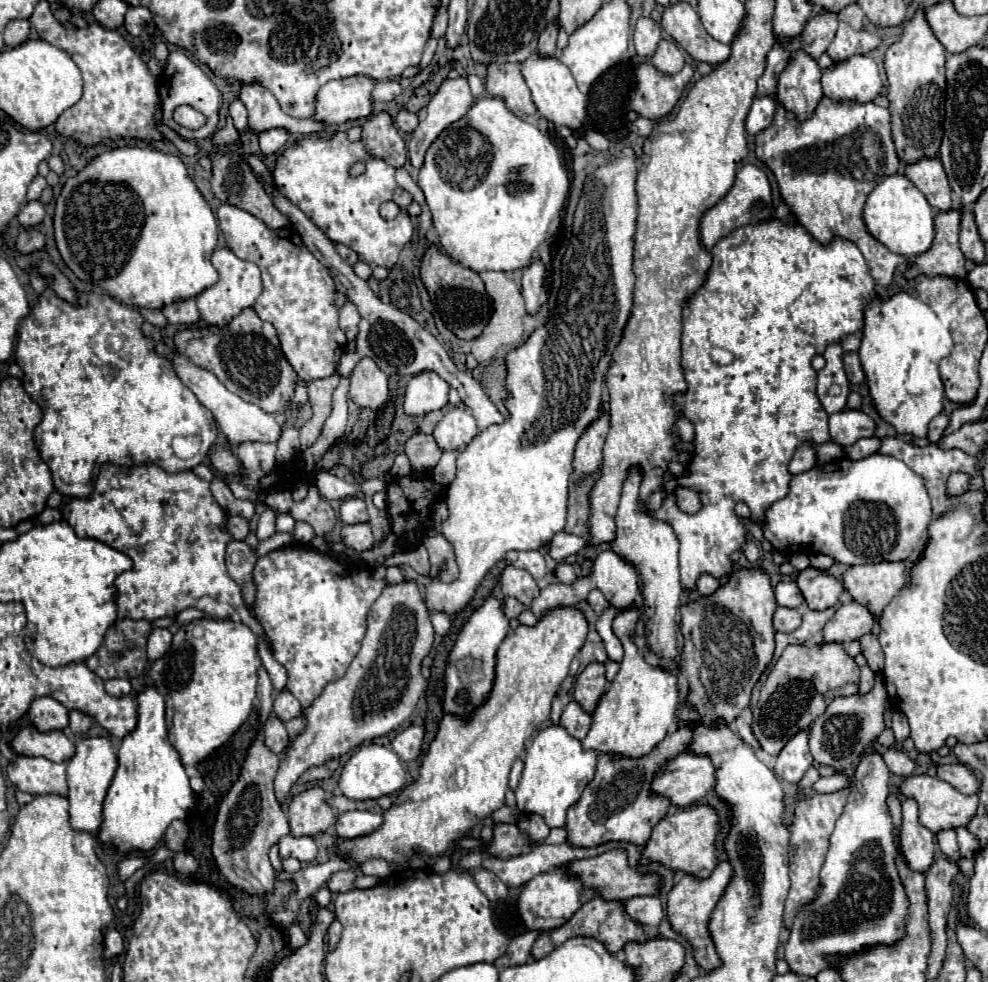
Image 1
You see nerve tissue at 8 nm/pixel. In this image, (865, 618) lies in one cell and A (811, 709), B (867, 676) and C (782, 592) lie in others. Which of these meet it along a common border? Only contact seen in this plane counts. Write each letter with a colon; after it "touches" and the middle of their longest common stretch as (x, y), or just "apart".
A: touches (833, 642)
B: apart
C: apart

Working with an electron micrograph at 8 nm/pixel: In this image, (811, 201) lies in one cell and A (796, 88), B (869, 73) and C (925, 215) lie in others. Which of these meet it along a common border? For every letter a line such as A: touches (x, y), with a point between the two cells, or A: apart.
A: touches (795, 115)
B: touches (847, 101)
C: touches (866, 226)

